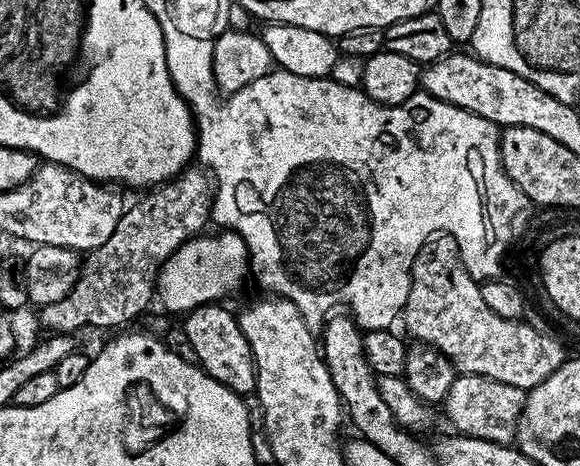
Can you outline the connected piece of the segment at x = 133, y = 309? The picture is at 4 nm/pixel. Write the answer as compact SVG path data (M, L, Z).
M185 168L183 173L173 177L172 180L145 192L141 196L145 196L141 201L136 201L133 205L131 202L125 208L110 239L83 258L76 282L72 284L66 299L58 299L58 303L39 306L40 325L48 329L44 331L52 335L76 335L79 329L112 329L115 325L124 325L127 321L143 315L144 308L157 296L160 270L185 241L192 240L203 230L200 228L210 221L214 196L213 182L203 168L192 168Z

